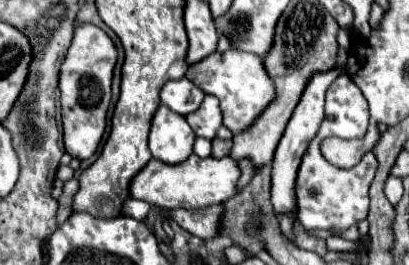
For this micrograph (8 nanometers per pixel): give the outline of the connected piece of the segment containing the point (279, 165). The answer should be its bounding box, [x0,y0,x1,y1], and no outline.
[271,64,347,216]

